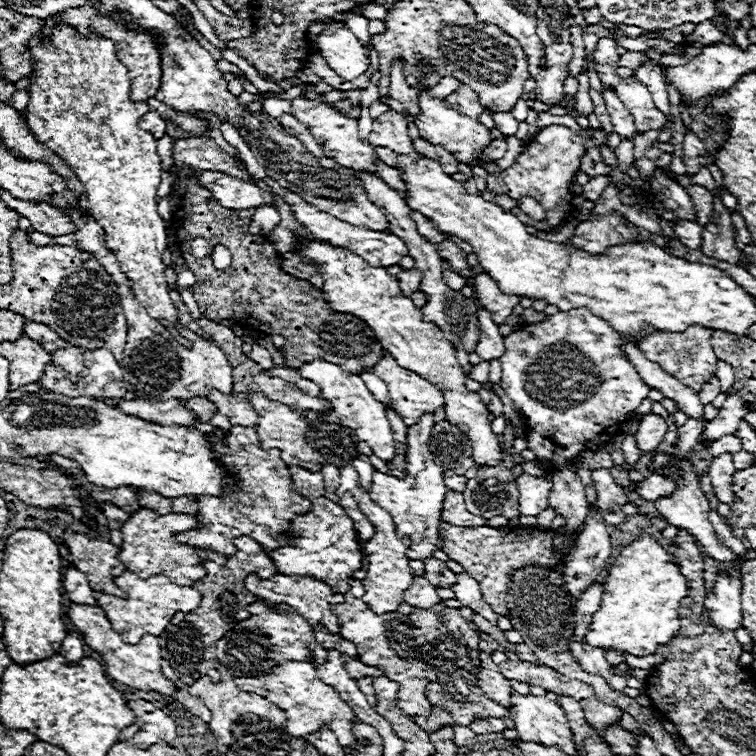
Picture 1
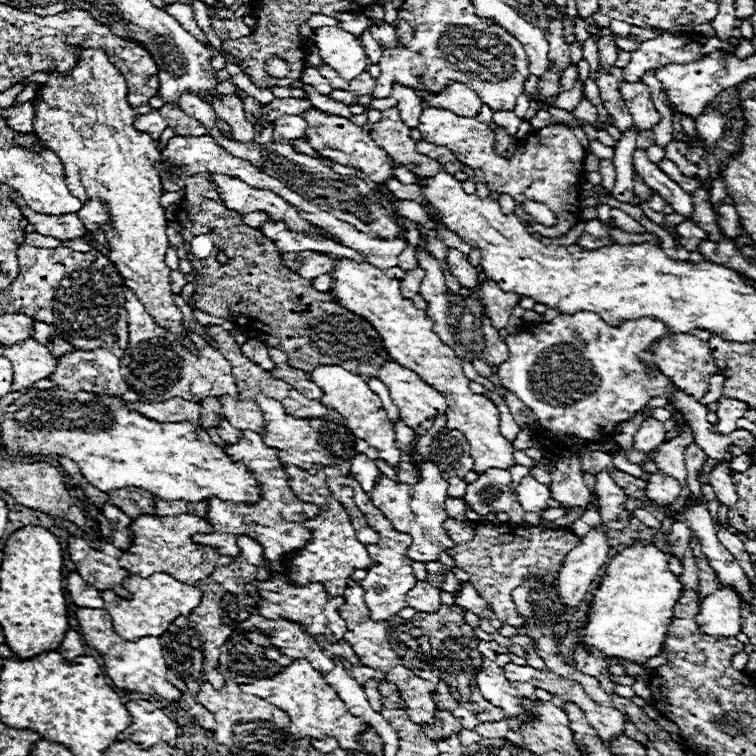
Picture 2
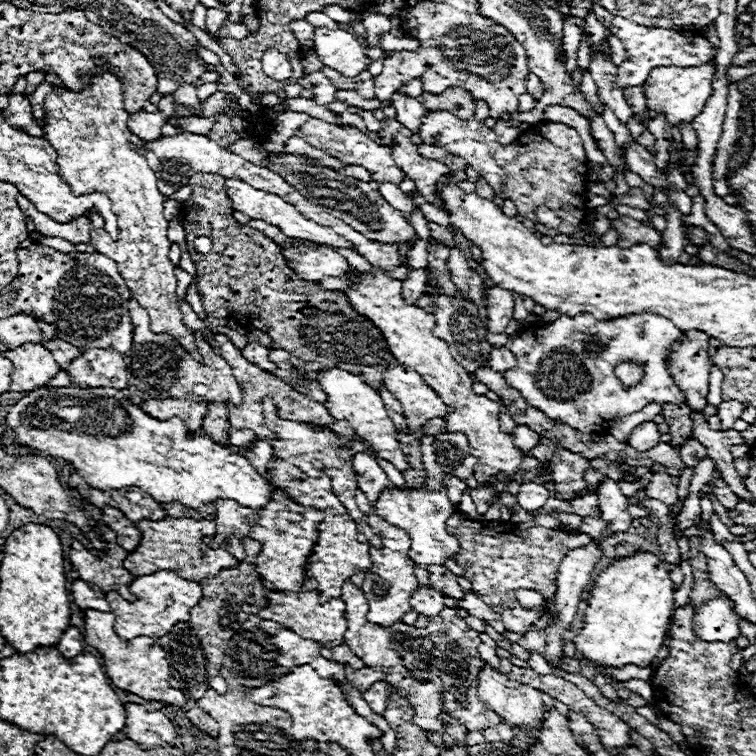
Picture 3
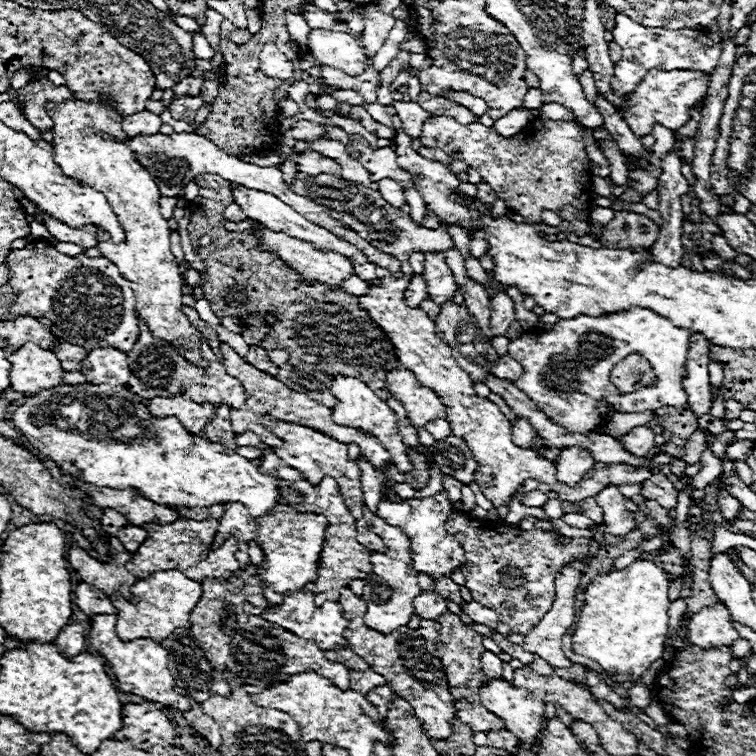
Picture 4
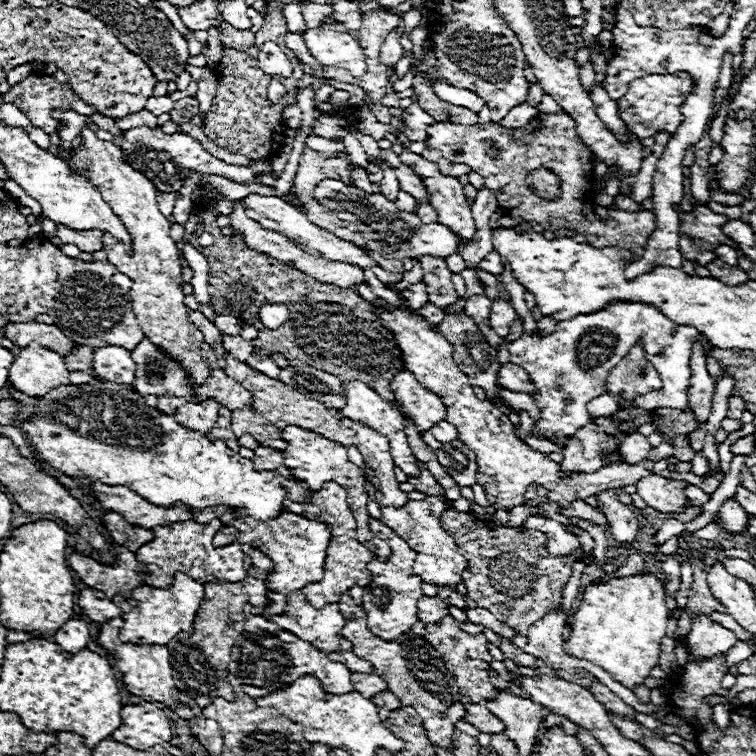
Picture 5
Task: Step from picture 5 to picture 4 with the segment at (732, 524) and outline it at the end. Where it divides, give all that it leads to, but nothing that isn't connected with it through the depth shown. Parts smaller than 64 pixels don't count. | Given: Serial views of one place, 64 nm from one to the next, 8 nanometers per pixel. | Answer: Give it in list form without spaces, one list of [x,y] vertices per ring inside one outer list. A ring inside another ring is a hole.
[[[718,490],[716,500],[718,500],[718,508],[720,508],[720,512],[722,512],[722,516],[724,516],[726,520],[732,522],[732,520],[738,518],[740,502],[738,502],[730,492],[726,492],[726,490]]]

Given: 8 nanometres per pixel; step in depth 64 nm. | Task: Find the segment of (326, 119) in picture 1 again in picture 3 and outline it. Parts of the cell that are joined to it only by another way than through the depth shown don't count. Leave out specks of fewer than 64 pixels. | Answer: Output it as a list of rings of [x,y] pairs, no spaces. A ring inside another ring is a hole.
[[[310,118],[300,130],[298,136],[302,140],[306,140],[308,144],[312,144],[314,148],[320,148],[322,152],[338,158],[342,164],[356,164],[356,166],[364,166],[370,172],[370,178],[374,182],[394,182],[400,184],[404,172],[394,164],[394,158],[390,154],[390,150],[386,146],[378,146],[372,138],[368,138],[366,134],[362,134],[358,128],[348,126],[348,124],[328,124],[324,120],[318,118]]]

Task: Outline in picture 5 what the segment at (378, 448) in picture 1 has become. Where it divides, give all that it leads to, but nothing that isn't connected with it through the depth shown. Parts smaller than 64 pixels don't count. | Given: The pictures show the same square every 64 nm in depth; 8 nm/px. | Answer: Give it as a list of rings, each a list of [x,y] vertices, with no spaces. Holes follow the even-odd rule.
[[[350,380],[350,382],[342,382],[342,394],[346,396],[346,406],[340,408],[340,420],[348,418],[348,420],[356,420],[366,424],[368,428],[380,432],[380,436],[388,438],[390,442],[390,452],[394,458],[394,464],[408,476],[418,476],[418,466],[416,466],[416,458],[408,446],[406,434],[404,434],[404,424],[402,424],[402,414],[396,410],[396,406],[392,406],[390,402],[384,402],[372,388],[368,388],[364,382],[360,380]]]

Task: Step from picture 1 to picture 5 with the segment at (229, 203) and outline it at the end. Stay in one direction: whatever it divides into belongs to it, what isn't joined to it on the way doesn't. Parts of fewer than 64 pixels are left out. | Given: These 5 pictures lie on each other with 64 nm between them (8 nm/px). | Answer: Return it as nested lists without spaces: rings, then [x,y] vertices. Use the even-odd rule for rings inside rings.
[[[248,194],[242,198],[242,202],[248,208],[248,216],[252,216],[252,220],[260,220],[260,224],[264,224],[266,228],[272,228],[274,232],[280,232],[284,236],[288,236],[292,242],[300,244],[300,248],[306,248],[308,252],[312,252],[312,256],[324,256],[328,260],[338,260],[338,262],[348,262],[360,268],[366,266],[376,266],[376,262],[362,252],[362,248],[358,248],[352,242],[346,242],[338,236],[334,236],[332,232],[312,224],[304,212],[298,212],[294,206],[286,204],[282,198],[278,196],[262,196],[262,194]]]

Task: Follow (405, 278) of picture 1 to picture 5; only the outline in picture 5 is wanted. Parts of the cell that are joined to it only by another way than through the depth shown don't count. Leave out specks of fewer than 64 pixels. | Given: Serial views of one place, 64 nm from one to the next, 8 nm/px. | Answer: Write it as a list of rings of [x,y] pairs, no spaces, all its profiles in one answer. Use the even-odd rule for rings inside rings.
[[[418,282],[418,284],[410,284],[406,290],[402,290],[402,298],[406,298],[410,308],[420,310],[426,302],[428,302],[428,292],[426,292],[426,284]]]

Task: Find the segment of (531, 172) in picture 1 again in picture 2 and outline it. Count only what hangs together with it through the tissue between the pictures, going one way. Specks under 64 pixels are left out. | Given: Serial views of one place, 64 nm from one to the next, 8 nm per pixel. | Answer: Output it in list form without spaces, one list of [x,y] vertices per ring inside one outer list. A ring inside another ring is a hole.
[[[424,102],[424,112],[420,116],[418,130],[422,132],[422,140],[428,140],[430,144],[440,144],[446,146],[448,150],[454,152],[462,164],[470,168],[480,168],[486,174],[486,184],[492,192],[496,194],[510,194],[518,206],[514,210],[516,216],[520,216],[524,222],[528,222],[536,232],[540,232],[546,238],[558,238],[566,234],[574,222],[578,220],[580,208],[578,208],[578,186],[580,186],[580,176],[582,176],[582,166],[586,158],[586,150],[578,142],[578,138],[572,134],[572,130],[564,124],[554,124],[538,130],[538,140],[540,142],[520,142],[516,148],[516,154],[506,160],[504,156],[494,154],[494,132],[478,122],[476,118],[464,118],[458,116],[450,110],[428,106]],[[524,200],[534,200],[546,204],[554,214],[556,214],[556,224],[554,226],[542,226],[536,224],[522,208],[520,202]]]

